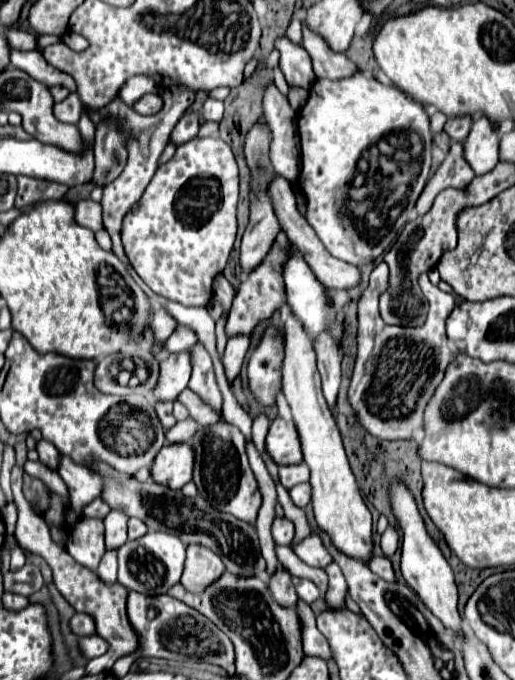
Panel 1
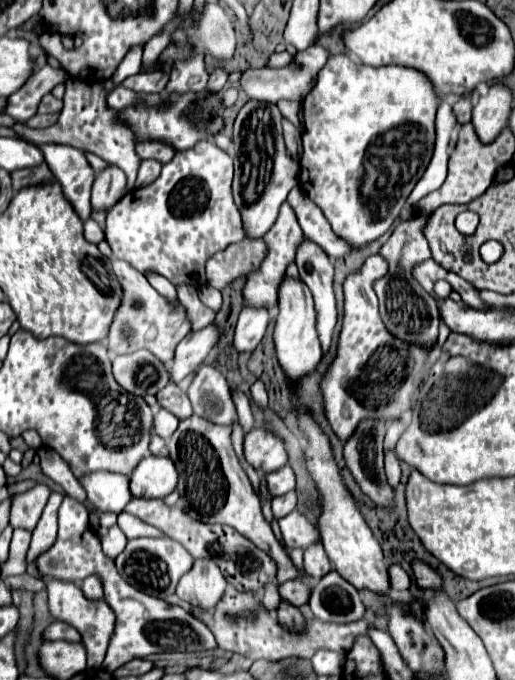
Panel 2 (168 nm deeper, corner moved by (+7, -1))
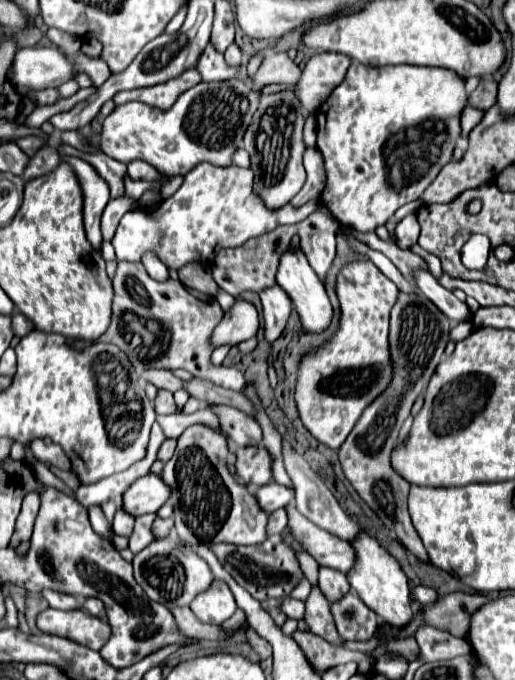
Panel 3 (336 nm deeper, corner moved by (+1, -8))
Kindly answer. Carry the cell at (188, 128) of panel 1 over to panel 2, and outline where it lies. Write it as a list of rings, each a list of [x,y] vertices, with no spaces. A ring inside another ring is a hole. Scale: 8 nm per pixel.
[[[144,140],[142,144],[138,144],[140,158],[172,158],[174,152],[174,146],[162,140]]]

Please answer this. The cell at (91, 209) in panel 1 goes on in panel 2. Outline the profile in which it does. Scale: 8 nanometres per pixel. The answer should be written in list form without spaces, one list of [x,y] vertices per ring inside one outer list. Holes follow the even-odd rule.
[[[88,218],[88,220],[84,222],[84,236],[86,236],[90,242],[94,242],[94,244],[98,244],[100,240],[104,240],[102,228],[100,228],[92,218]]]

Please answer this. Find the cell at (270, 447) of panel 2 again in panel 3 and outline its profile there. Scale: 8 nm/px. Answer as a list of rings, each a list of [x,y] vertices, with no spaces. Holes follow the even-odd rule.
[[[242,447],[236,451],[236,475],[248,485],[272,481],[272,459],[264,447]]]

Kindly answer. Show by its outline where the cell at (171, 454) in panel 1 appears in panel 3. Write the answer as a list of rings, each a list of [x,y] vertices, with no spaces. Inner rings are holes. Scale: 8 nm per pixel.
[[[148,473],[136,479],[122,495],[124,511],[132,517],[140,517],[144,513],[156,513],[164,501],[170,497],[170,487],[162,481],[162,477]]]

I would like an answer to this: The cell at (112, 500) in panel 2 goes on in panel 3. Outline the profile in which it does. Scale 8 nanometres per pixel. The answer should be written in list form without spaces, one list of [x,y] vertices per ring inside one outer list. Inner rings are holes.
[[[122,507],[116,511],[116,517],[112,521],[114,533],[122,535],[122,537],[130,537],[132,529],[134,529],[134,517],[130,517],[126,511],[122,511]]]

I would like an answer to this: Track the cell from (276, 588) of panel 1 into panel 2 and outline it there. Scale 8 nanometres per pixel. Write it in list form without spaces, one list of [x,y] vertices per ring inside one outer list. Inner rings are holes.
[[[280,600],[276,618],[282,626],[286,626],[290,630],[302,630],[302,626],[304,626],[304,616],[300,614],[300,610],[296,606],[290,606],[290,602],[286,602],[286,600]]]

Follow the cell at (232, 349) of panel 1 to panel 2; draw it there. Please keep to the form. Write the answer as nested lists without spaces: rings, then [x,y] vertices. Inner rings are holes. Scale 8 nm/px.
[[[244,308],[240,312],[236,328],[234,328],[234,348],[236,348],[236,352],[252,352],[258,346],[258,342],[262,340],[268,322],[270,322],[268,310],[264,310],[264,308],[260,308],[260,310]]]

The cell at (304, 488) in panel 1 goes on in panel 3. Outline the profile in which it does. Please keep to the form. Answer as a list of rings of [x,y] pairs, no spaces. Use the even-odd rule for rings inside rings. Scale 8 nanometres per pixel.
[[[276,509],[274,513],[270,513],[268,515],[268,527],[266,527],[268,537],[282,533],[282,529],[286,527],[286,523],[288,523],[288,515],[286,515],[284,509]]]

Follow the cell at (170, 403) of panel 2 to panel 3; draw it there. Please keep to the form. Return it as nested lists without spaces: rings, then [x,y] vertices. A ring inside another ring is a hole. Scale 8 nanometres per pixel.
[[[158,389],[158,395],[154,399],[154,409],[158,415],[170,415],[176,413],[176,405],[172,399],[172,393],[166,389]]]

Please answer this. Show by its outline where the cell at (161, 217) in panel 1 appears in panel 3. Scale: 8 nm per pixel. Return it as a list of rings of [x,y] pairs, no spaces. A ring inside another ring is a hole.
[[[210,163],[196,165],[186,177],[184,185],[162,203],[158,211],[128,211],[112,239],[118,261],[140,261],[146,251],[156,251],[164,265],[180,269],[186,263],[212,261],[220,249],[240,247],[244,241],[272,231],[284,223],[300,223],[312,211],[318,209],[320,201],[312,199],[300,209],[284,205],[284,209],[268,209],[256,193],[252,193],[252,169],[242,167],[214,167]]]

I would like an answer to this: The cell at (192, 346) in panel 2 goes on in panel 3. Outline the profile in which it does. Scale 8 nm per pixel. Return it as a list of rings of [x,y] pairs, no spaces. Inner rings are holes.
[[[236,299],[234,305],[224,313],[220,325],[214,329],[212,343],[214,347],[220,347],[224,343],[238,345],[250,337],[256,337],[258,327],[260,327],[260,319],[254,303],[246,299]]]

